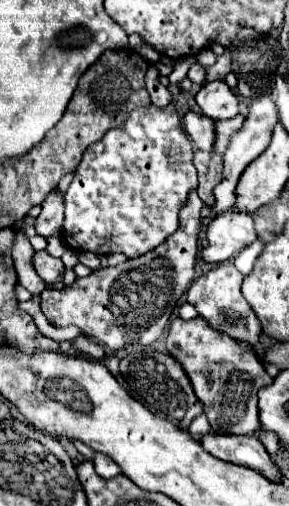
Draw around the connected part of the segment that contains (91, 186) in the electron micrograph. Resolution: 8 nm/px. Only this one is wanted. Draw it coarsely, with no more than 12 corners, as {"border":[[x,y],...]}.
{"border":[[174,104],[136,108],[64,196],[76,252],[138,258],[198,186]]}

